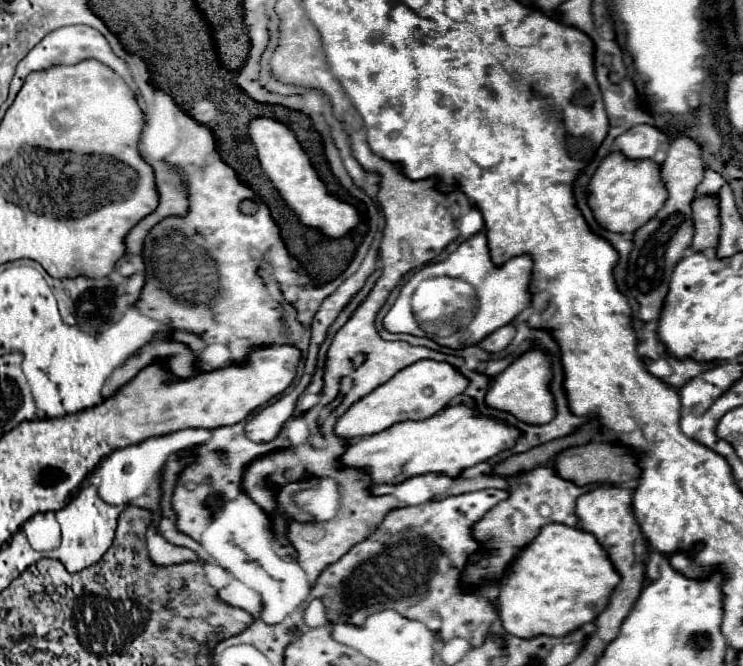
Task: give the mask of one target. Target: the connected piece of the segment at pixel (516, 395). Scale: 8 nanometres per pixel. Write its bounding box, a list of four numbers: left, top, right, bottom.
[485,349,555,425]

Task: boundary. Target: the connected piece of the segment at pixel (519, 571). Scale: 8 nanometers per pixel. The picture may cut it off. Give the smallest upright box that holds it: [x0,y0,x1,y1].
[499,523,617,639]

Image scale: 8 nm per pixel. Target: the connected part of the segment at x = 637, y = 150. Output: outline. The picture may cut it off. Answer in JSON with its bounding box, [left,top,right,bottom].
[613,125,667,159]

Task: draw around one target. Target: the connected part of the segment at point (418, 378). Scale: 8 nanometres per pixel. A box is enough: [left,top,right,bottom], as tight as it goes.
[333,359,469,441]

